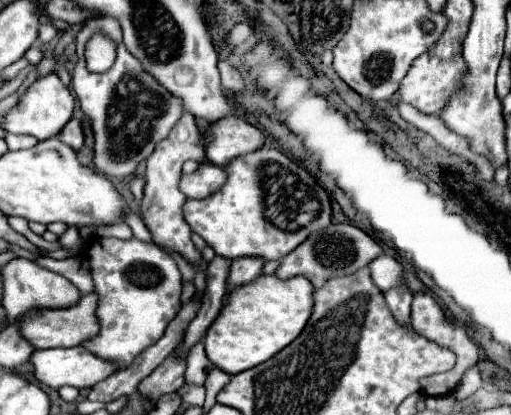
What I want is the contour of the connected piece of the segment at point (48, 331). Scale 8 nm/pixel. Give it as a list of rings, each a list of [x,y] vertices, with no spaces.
[[[96,293],[84,295],[78,305],[68,309],[42,309],[42,311],[30,311],[20,321],[20,333],[36,347],[36,349],[50,349],[50,347],[78,347],[84,341],[96,337],[96,331],[100,331],[98,317],[96,317],[96,305],[98,297]]]

